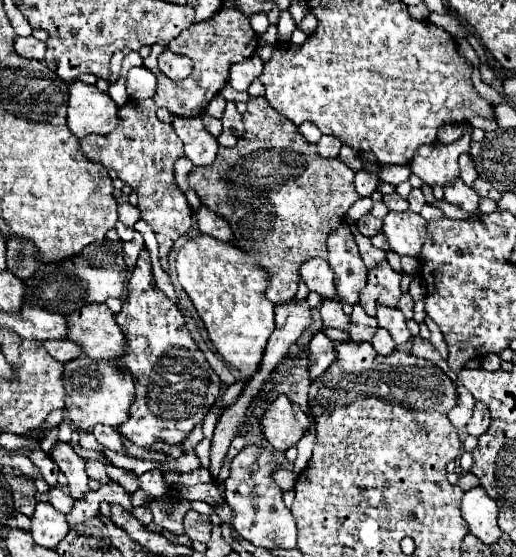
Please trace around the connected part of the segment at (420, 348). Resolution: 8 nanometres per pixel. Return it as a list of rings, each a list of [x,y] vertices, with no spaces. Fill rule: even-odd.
[[[420,335],[418,337],[414,337],[412,339],[412,343],[414,343],[414,347],[412,347],[412,353],[416,355],[416,357],[422,357],[422,359],[430,359],[434,365],[438,365],[448,377],[452,377],[452,379],[456,379],[456,375],[450,371],[450,367],[446,365],[446,361],[440,357],[440,353],[436,351],[436,347],[428,341],[428,339],[422,339]]]

